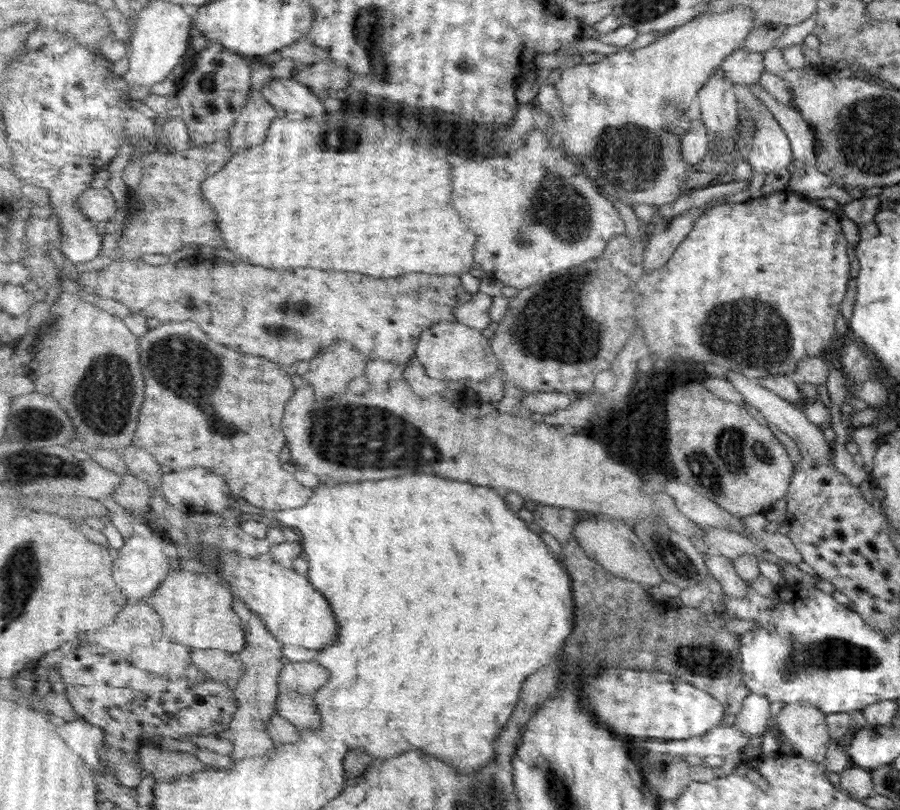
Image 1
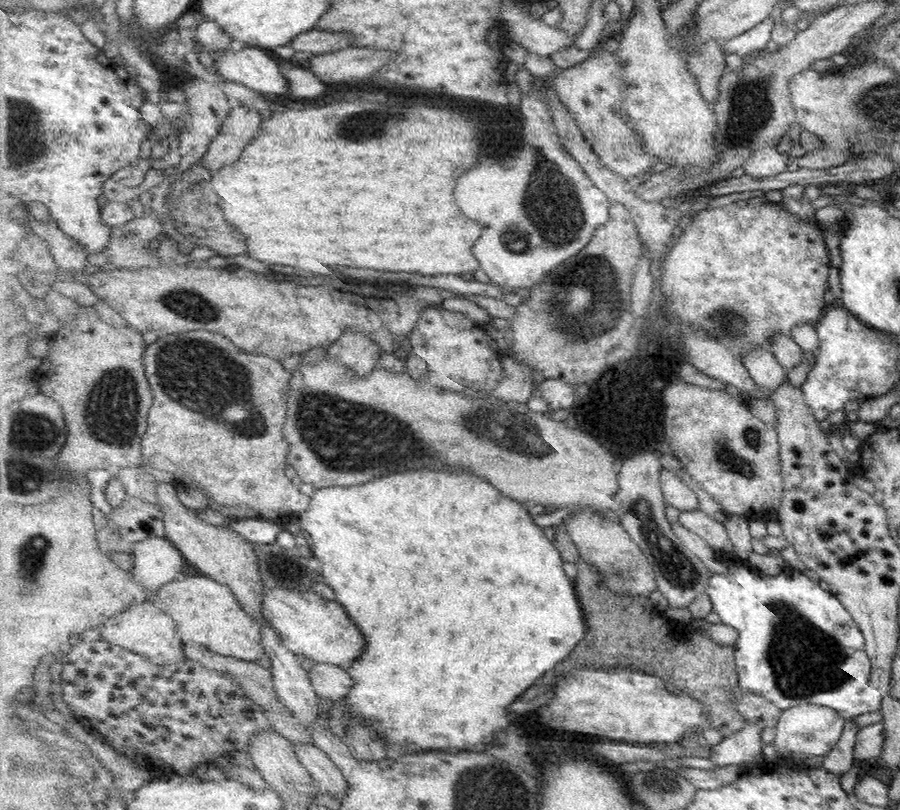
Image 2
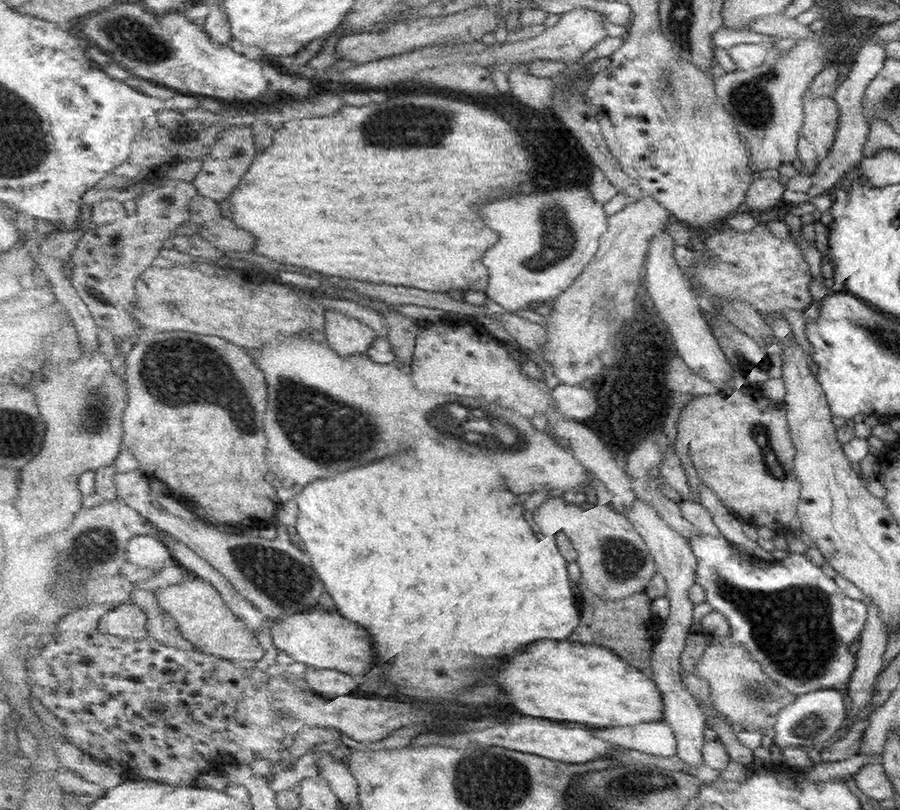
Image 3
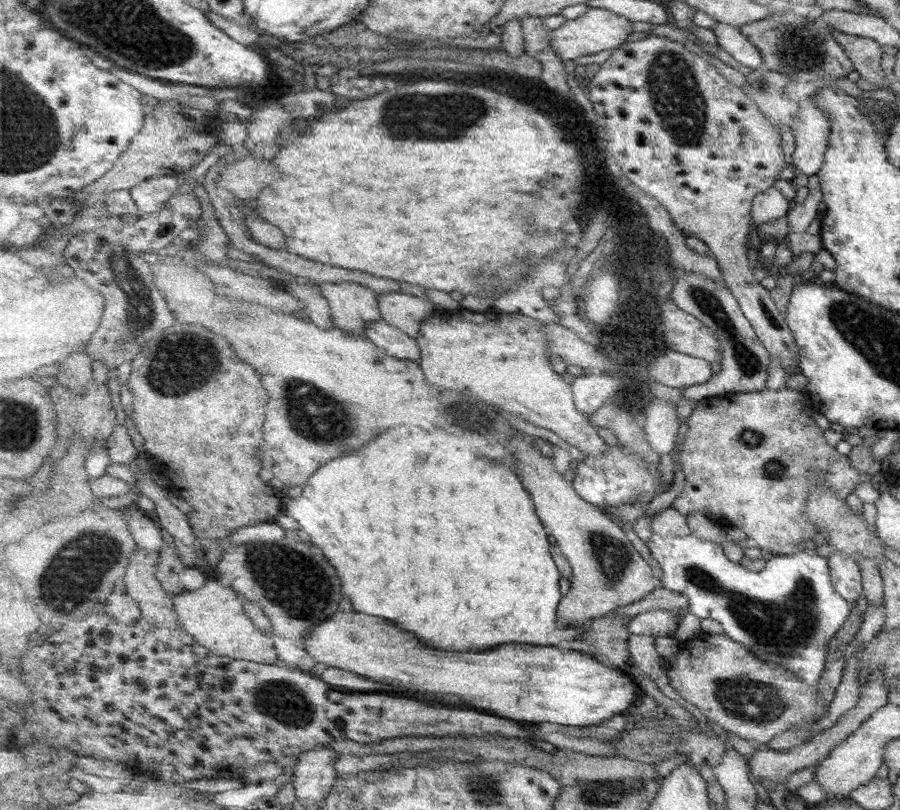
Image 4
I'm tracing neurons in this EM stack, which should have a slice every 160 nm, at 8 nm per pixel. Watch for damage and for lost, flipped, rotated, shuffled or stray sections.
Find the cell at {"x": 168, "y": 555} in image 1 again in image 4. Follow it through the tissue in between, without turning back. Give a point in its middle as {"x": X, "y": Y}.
{"x": 144, "y": 528}

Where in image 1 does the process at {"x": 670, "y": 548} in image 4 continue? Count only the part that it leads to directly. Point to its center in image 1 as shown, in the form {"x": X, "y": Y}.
{"x": 810, "y": 650}

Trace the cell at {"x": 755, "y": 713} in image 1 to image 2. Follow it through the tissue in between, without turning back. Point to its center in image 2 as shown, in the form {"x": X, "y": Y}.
{"x": 746, "y": 746}

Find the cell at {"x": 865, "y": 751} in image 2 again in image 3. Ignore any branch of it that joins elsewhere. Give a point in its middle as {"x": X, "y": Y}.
{"x": 849, "y": 746}

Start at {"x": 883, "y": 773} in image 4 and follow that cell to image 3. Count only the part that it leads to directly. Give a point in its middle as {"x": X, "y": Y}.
{"x": 871, "y": 780}

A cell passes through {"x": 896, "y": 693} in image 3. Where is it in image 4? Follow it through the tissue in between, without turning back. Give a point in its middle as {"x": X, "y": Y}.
{"x": 853, "y": 764}

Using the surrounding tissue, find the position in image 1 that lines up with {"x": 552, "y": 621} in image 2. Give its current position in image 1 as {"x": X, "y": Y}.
{"x": 544, "y": 615}

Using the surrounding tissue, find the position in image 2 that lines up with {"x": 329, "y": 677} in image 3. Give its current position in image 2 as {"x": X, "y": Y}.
{"x": 343, "y": 678}

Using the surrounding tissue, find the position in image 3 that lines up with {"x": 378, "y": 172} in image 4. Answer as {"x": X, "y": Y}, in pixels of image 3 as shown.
{"x": 372, "y": 177}

